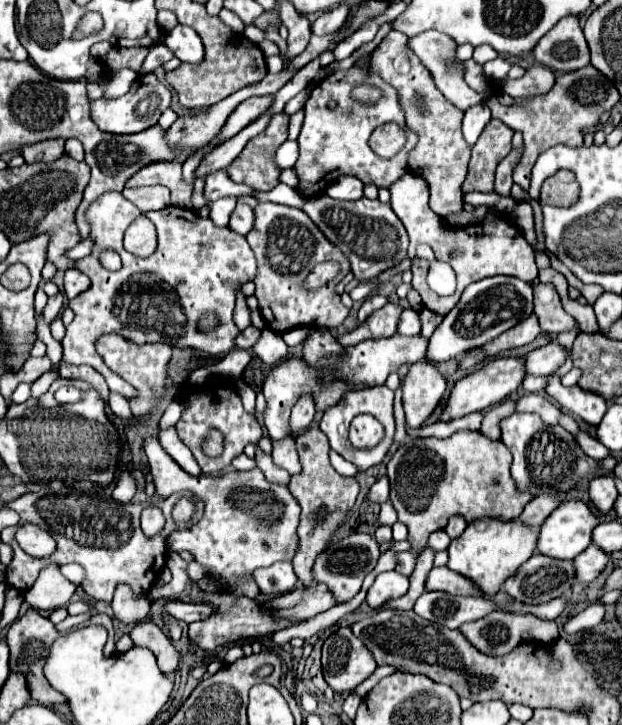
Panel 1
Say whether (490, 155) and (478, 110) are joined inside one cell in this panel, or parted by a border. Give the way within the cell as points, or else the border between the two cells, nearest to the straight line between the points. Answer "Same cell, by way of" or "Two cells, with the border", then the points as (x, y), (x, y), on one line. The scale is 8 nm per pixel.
Two cells, with the border (472, 148), (492, 118)

